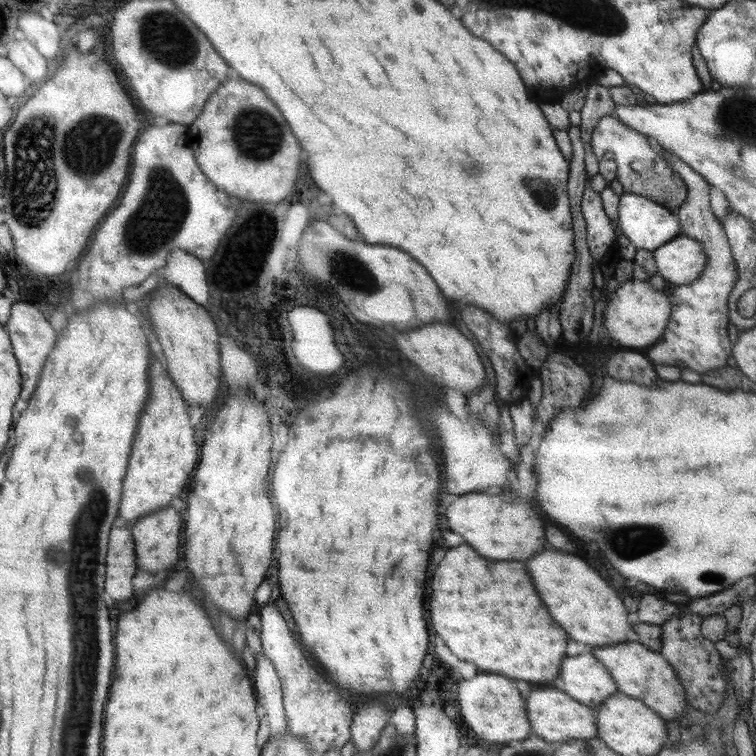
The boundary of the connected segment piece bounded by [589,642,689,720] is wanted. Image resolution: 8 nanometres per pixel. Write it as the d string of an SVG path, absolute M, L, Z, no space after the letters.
M625 642L625 644L615 644L615 646L603 646L589 650L607 666L611 672L611 678L615 680L615 686L619 686L619 692L641 700L651 708L655 714L659 714L663 720L675 720L683 716L683 708L689 704L685 698L685 686L681 686L679 678L675 676L673 666L655 650L649 650L647 646L639 642Z

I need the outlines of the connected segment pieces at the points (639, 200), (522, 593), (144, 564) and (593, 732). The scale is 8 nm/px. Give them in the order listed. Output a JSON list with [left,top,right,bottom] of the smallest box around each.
[[619,192,681,250],[431,544,569,684],[131,506,183,574],[527,686,599,746]]

